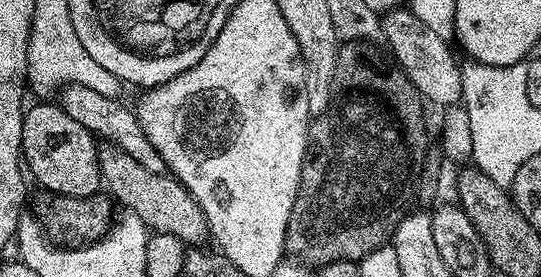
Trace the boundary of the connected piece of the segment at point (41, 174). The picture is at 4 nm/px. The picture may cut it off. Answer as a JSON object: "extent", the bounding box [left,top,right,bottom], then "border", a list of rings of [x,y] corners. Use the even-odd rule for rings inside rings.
{"extent":[21,102,101,197],"border":[[[38,102],[23,113],[21,146],[23,163],[37,182],[53,195],[88,197],[101,189],[98,142],[80,122],[68,116],[61,105]]]}

